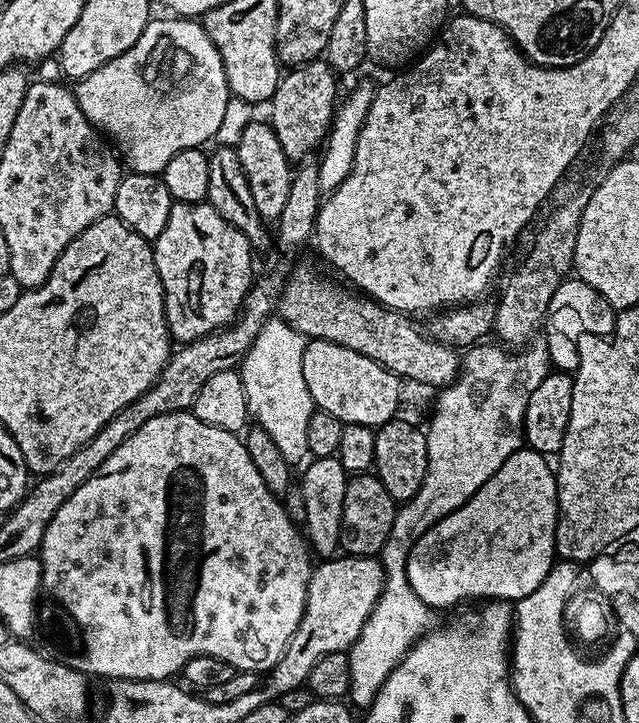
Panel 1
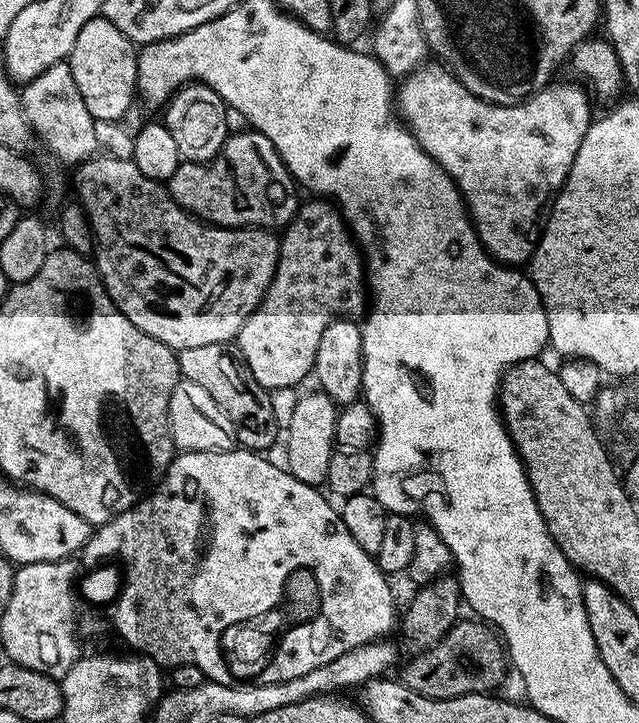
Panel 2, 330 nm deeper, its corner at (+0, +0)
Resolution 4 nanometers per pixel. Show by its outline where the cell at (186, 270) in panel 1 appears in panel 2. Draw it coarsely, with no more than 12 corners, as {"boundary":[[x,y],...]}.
{"boundary":[[231,133],[166,187],[219,228],[280,230],[302,203],[274,142]]}

